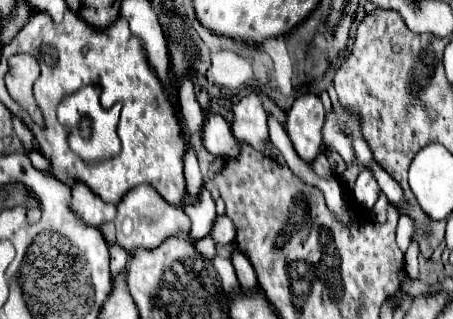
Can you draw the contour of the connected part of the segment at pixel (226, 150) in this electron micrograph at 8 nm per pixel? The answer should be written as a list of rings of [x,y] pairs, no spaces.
[[[205,110],[205,120],[203,120],[203,134],[201,134],[203,146],[223,158],[235,158],[239,154],[239,146],[235,146],[235,138],[231,136],[231,128],[227,120],[211,110]]]

